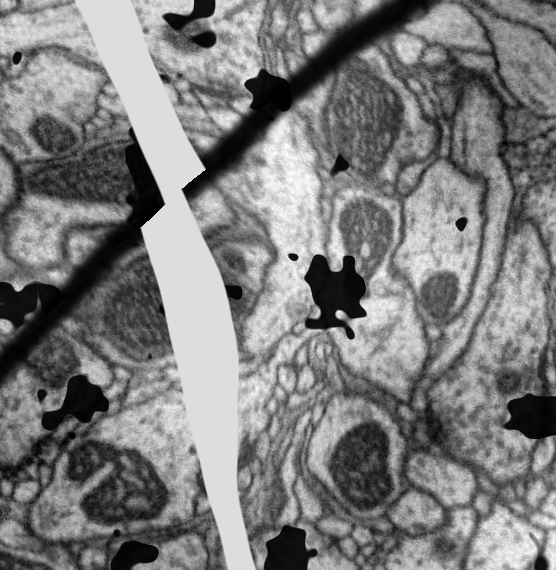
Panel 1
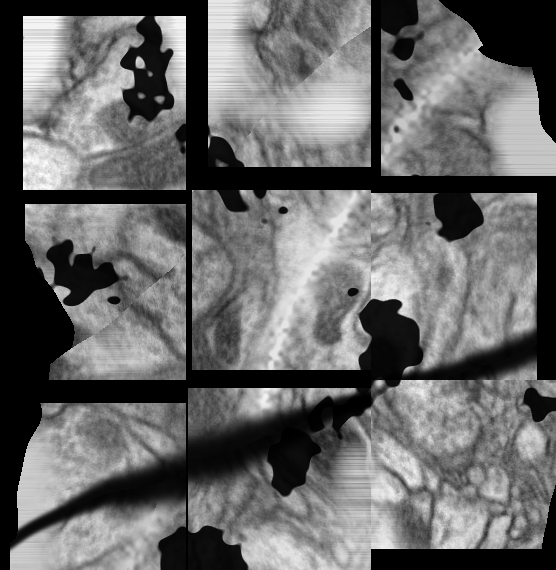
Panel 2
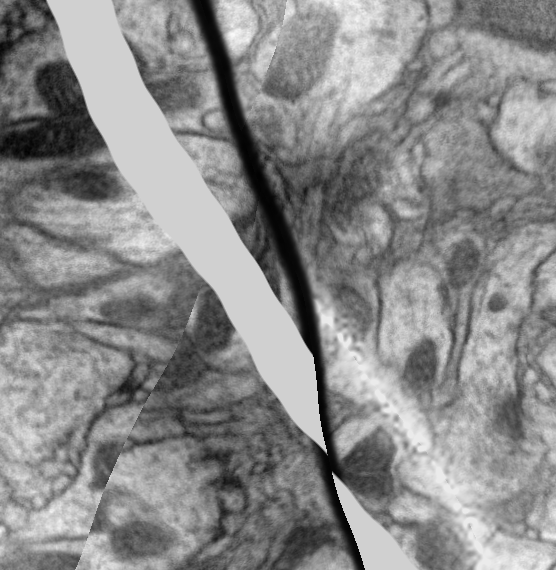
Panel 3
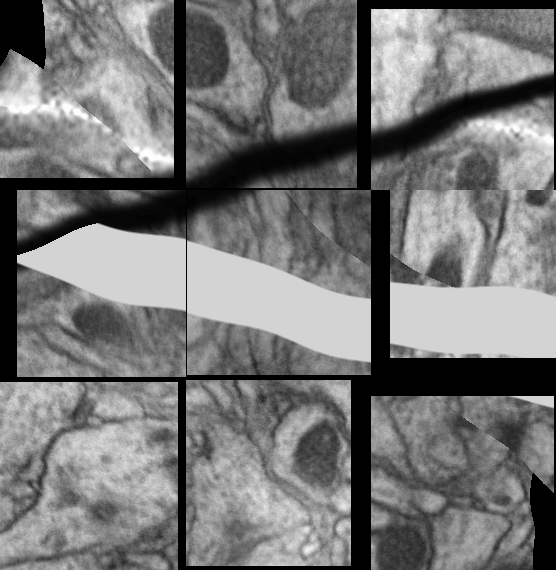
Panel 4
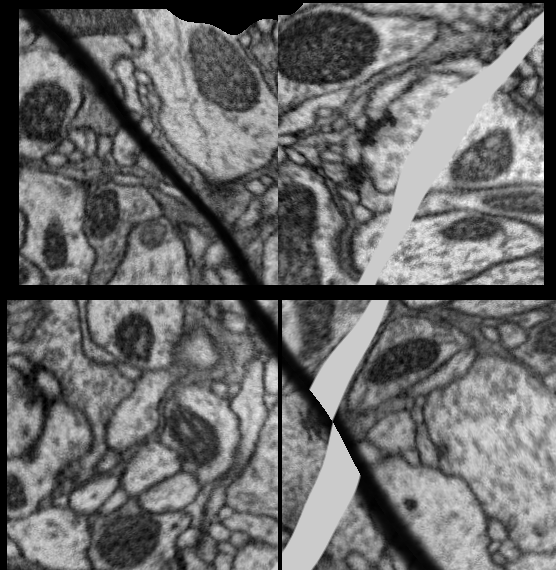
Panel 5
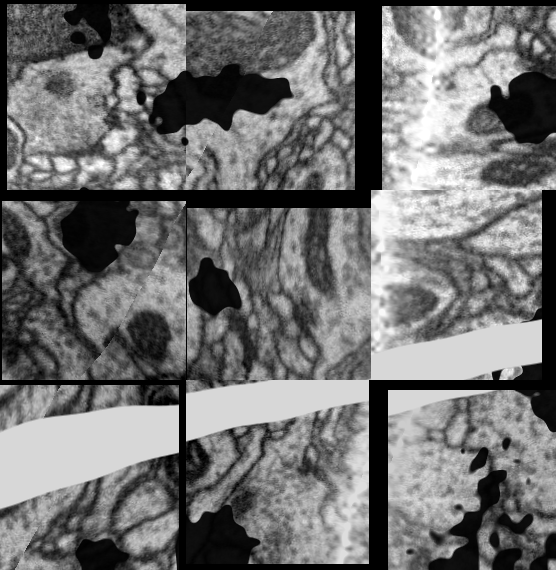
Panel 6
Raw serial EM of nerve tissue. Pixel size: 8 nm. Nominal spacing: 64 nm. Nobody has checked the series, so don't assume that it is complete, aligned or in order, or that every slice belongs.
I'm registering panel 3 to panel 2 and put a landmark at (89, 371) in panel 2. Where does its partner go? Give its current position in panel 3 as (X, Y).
(3, 297)

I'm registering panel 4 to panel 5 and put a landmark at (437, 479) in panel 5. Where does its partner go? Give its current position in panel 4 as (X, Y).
(80, 435)

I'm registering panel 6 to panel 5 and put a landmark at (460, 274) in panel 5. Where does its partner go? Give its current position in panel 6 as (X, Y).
(469, 216)

